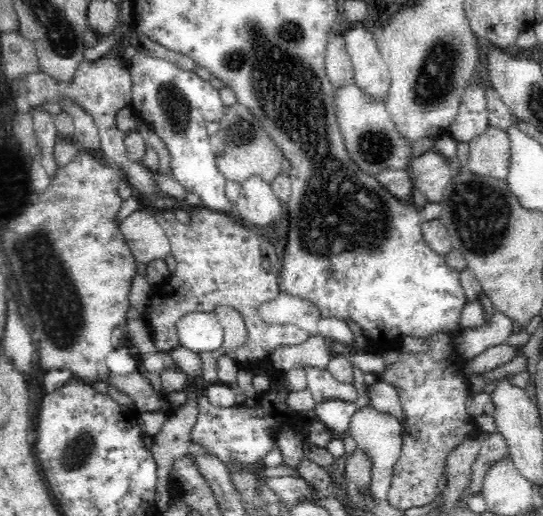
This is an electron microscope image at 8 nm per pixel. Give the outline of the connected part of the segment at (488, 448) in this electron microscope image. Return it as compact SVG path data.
M494 432L494 434L480 434L478 436L482 448L480 448L480 454L476 458L476 462L472 464L472 476L470 476L470 494L476 496L482 492L484 488L484 480L486 480L486 472L490 470L490 466L500 460L500 458L510 458L508 454L508 446L506 446L506 440L500 432Z

